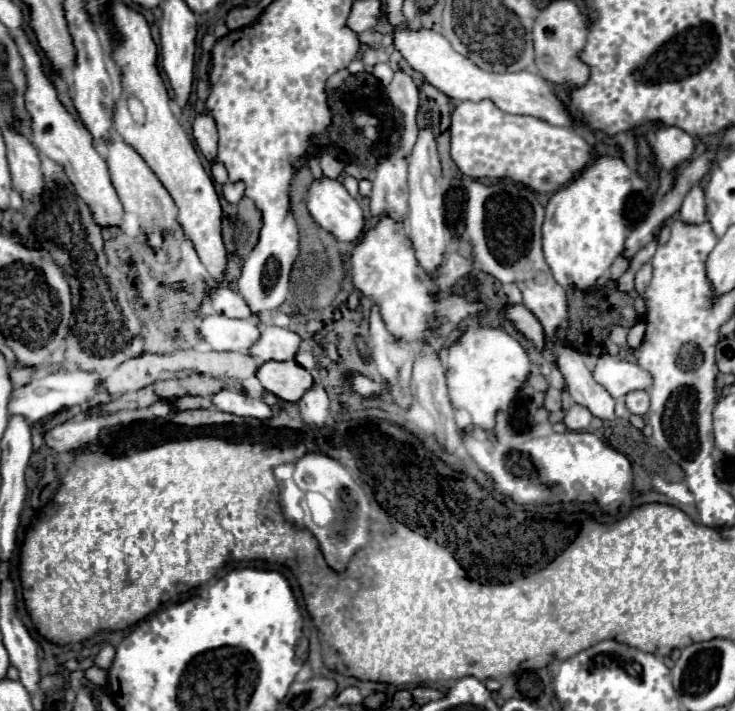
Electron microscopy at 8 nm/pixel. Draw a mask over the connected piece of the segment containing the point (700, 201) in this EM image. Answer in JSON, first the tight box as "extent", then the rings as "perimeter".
{"extent":[678,185,706,225],"perimeter":[[[694,185],[688,195],[684,197],[684,203],[678,211],[678,219],[688,225],[700,225],[706,221],[706,205],[704,205],[704,191],[700,185]]]}

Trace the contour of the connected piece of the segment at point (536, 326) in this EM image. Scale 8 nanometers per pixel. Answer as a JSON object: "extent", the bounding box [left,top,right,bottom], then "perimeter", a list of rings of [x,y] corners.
{"extent":[502,303,546,351],"perimeter":[[[508,303],[502,313],[514,325],[516,331],[520,331],[528,341],[534,343],[534,347],[538,351],[544,349],[546,335],[544,335],[544,329],[542,329],[540,321],[536,319],[536,315],[532,311],[528,311],[522,303]]]}

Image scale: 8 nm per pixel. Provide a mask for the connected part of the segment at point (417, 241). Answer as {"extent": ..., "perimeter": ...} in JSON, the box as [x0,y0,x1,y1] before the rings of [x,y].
{"extent":[408,129,448,275],"perimeter":[[[422,129],[408,157],[408,185],[410,185],[410,213],[408,213],[408,237],[414,249],[418,265],[432,275],[440,269],[448,247],[448,227],[444,221],[444,187],[442,187],[442,167],[438,159],[436,137],[430,129]]]}

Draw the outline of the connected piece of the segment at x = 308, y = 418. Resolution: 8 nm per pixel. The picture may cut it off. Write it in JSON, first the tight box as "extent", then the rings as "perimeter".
{"extent":[298,383,330,427],"perimeter":[[[314,383],[312,389],[308,389],[304,393],[304,397],[298,401],[298,407],[300,407],[302,421],[308,427],[324,427],[326,425],[330,409],[328,409],[328,395],[320,383]]]}

